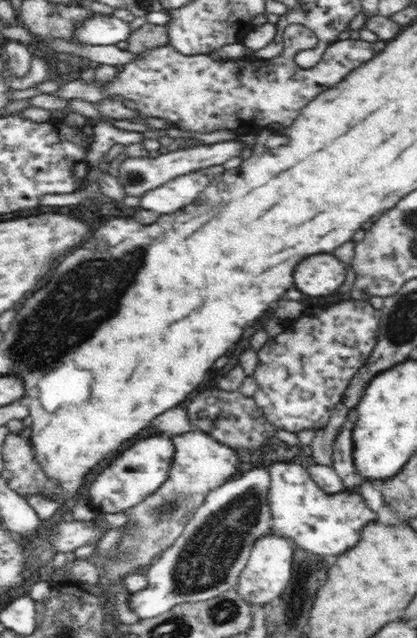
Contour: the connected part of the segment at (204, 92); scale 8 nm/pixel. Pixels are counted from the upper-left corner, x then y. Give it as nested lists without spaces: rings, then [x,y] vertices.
[[[290,24],[282,33],[283,49],[278,56],[270,60],[254,60],[254,56],[250,56],[250,60],[228,60],[228,62],[210,60],[210,56],[206,56],[206,54],[186,56],[170,44],[160,45],[138,53],[132,61],[118,68],[117,75],[103,85],[96,80],[86,83],[82,79],[77,79],[62,84],[53,95],[67,100],[81,100],[93,104],[110,96],[133,100],[140,113],[169,120],[172,126],[186,130],[186,132],[204,132],[206,134],[206,132],[216,132],[216,130],[225,128],[233,130],[237,135],[243,135],[268,129],[272,122],[281,124],[282,127],[288,127],[300,116],[301,111],[310,102],[313,102],[314,98],[318,97],[318,94],[334,89],[338,82],[344,81],[345,77],[348,77],[353,70],[372,60],[378,53],[374,50],[372,42],[366,42],[359,38],[348,38],[330,44],[324,51],[320,62],[315,66],[308,69],[300,67],[294,61],[295,55],[298,51],[314,48],[318,39],[314,32],[304,25]]]

